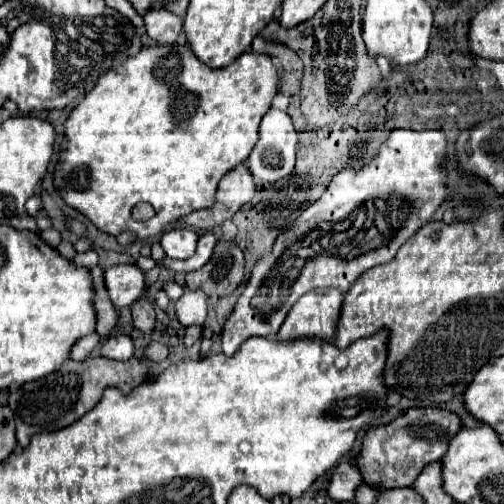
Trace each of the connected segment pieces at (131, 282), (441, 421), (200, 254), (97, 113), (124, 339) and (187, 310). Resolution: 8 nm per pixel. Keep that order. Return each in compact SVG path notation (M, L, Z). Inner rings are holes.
M119 264L105 270L105 286L117 308L135 304L147 290L145 272L137 264Z
M411 408L387 426L371 428L363 438L363 448L355 464L361 468L365 482L381 488L411 486L417 474L429 464L445 456L449 438L463 428L461 418L451 410L441 408Z
M207 232L199 238L199 244L197 244L197 252L189 258L189 260L171 260L165 256L163 260L163 266L165 268L171 268L173 272L193 272L193 270L199 270L201 266L205 266L205 262L209 262L211 254L213 254L213 246L217 246L217 238L215 234Z
M173 44L173 46L147 46L143 48L137 56L127 58L121 66L105 72L97 86L73 108L73 112L69 114L67 122L65 122L65 142L59 154L59 164L57 164L57 172L55 172L55 188L61 194L61 198L65 200L67 206L77 208L83 216L87 216L101 232L107 232L111 236L117 236L121 232L133 232L139 240L155 240L159 238L171 224L179 224L185 216L189 216L195 210L201 208L209 208L215 202L215 194L217 194L217 184L219 180L233 170L233 166L243 164L249 156L249 152L253 150L253 146L257 144L259 138L259 122L261 118L267 114L267 110L271 108L271 102L275 98L275 94L279 92L279 70L273 64L273 58L267 54L255 54L245 52L241 54L233 64L225 66L225 68L209 68L205 66L201 60L197 60L197 56L193 54L193 50L185 44ZM139 202L149 202L155 208L155 216L147 222L135 222L131 218L131 208Z
M115 334L115 336L109 336L103 346L101 346L101 354L105 358L111 358L111 360L129 360L133 356L133 340L125 334Z
M185 292L175 302L175 312L179 322L187 326L203 326L207 316L207 298L203 292Z

